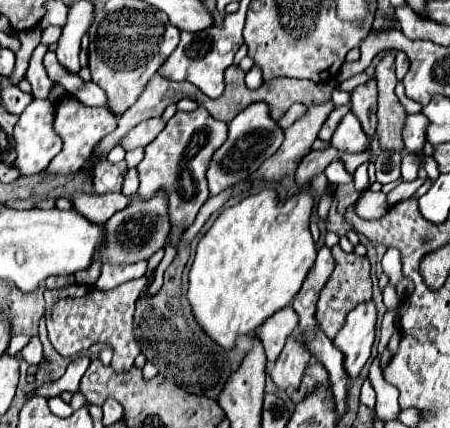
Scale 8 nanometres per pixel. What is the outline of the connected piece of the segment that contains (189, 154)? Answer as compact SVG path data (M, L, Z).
M197 107L191 113L177 111L165 125L163 133L157 135L153 143L145 147L145 159L137 165L139 171L139 181L141 187L137 195L141 197L151 197L159 187L163 187L169 195L169 215L171 215L171 235L169 235L169 246L165 248L165 255L156 268L155 279L148 288L149 295L155 295L163 285L163 275L167 267L171 264L177 251L176 243L181 233L195 221L199 209L203 203L209 199L209 189L205 181L205 169L209 167L209 161L215 153L225 143L229 125L213 119L203 107Z

